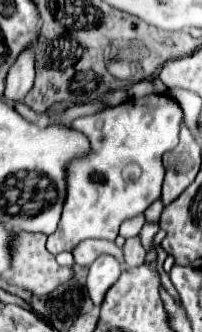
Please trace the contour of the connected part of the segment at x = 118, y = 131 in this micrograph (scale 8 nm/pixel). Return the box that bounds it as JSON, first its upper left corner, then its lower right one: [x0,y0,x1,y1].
[46,94,184,254]

